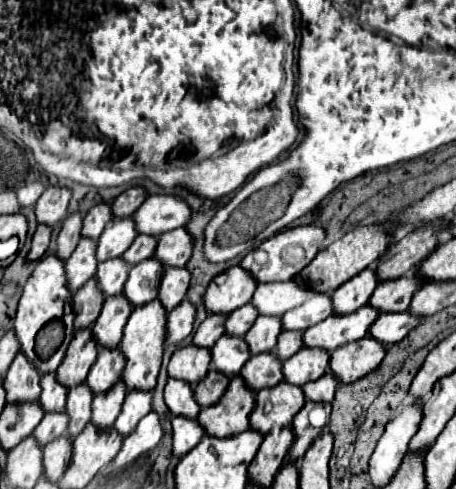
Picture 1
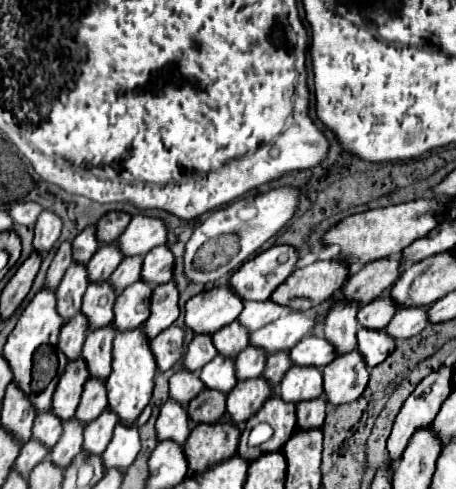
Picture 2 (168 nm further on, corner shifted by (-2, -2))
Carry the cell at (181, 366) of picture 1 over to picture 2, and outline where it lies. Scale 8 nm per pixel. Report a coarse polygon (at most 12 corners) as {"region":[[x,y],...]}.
{"region":[[180,369],[170,377],[170,397],[188,405],[204,383]]}

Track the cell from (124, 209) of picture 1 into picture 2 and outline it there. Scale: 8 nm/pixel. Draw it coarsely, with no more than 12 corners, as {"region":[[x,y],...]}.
{"region":[[110,211],[96,225],[100,243],[116,241],[130,223],[126,211]]}

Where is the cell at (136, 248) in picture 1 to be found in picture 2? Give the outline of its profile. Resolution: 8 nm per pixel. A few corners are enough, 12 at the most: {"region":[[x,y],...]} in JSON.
{"region":[[140,255],[126,257],[118,265],[110,283],[120,293],[142,273]]}

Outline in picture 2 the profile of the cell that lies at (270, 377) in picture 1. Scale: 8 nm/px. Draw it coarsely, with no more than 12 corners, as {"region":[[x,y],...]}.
{"region":[[266,377],[244,379],[228,393],[226,413],[248,421],[274,395]]}

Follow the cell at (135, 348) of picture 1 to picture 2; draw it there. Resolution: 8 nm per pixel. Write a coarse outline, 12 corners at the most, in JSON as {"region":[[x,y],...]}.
{"region":[[144,325],[114,339],[108,409],[134,423],[150,403],[156,357]]}

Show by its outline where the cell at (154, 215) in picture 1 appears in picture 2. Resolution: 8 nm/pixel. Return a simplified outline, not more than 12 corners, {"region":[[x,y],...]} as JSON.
{"region":[[134,215],[118,243],[122,253],[146,255],[168,241],[160,217]]}

